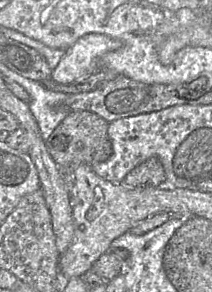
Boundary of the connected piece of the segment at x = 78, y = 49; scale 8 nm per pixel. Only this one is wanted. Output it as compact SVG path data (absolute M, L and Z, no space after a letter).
M89 33L79 38L52 70L51 78L61 84L82 79L98 69L98 60L105 53L120 48L122 41L105 34Z

